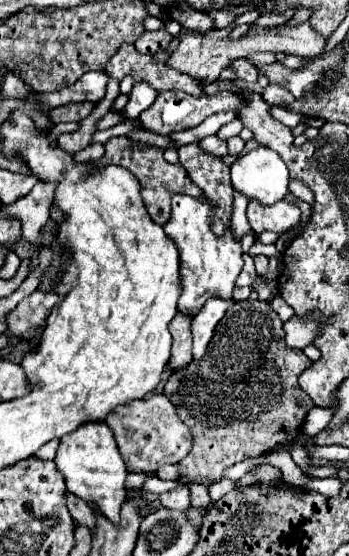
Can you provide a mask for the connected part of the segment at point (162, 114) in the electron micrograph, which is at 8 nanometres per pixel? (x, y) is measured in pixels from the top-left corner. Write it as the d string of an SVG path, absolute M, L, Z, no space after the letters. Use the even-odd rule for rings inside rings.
M167 91L167 93L159 93L157 99L153 101L153 105L149 109L145 109L137 121L145 131L151 133L159 133L159 135L171 135L175 131L185 131L191 127L197 127L203 119L207 119L213 113L219 111L235 111L239 113L239 105L243 103L243 97L235 97L235 93L219 93L219 97L211 97L211 95L203 95L199 99L183 93L183 91Z

